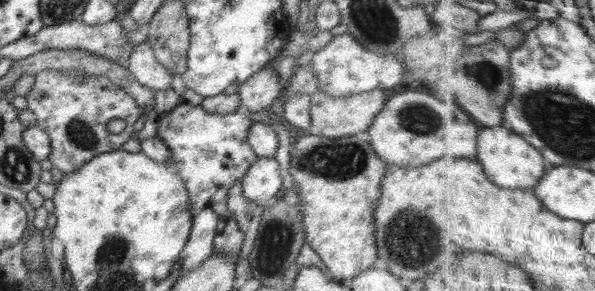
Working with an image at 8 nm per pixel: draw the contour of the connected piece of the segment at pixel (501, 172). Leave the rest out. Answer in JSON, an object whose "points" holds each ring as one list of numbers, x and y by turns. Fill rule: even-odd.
{"points":[[486,126,485,131,480,133,480,149,476,161,480,162,488,173,489,179,496,182,497,185,507,189,535,189,540,184,540,181,547,176,549,169,548,159,541,153,540,148,533,145,528,138,521,134,515,133,512,129,505,127]]}

